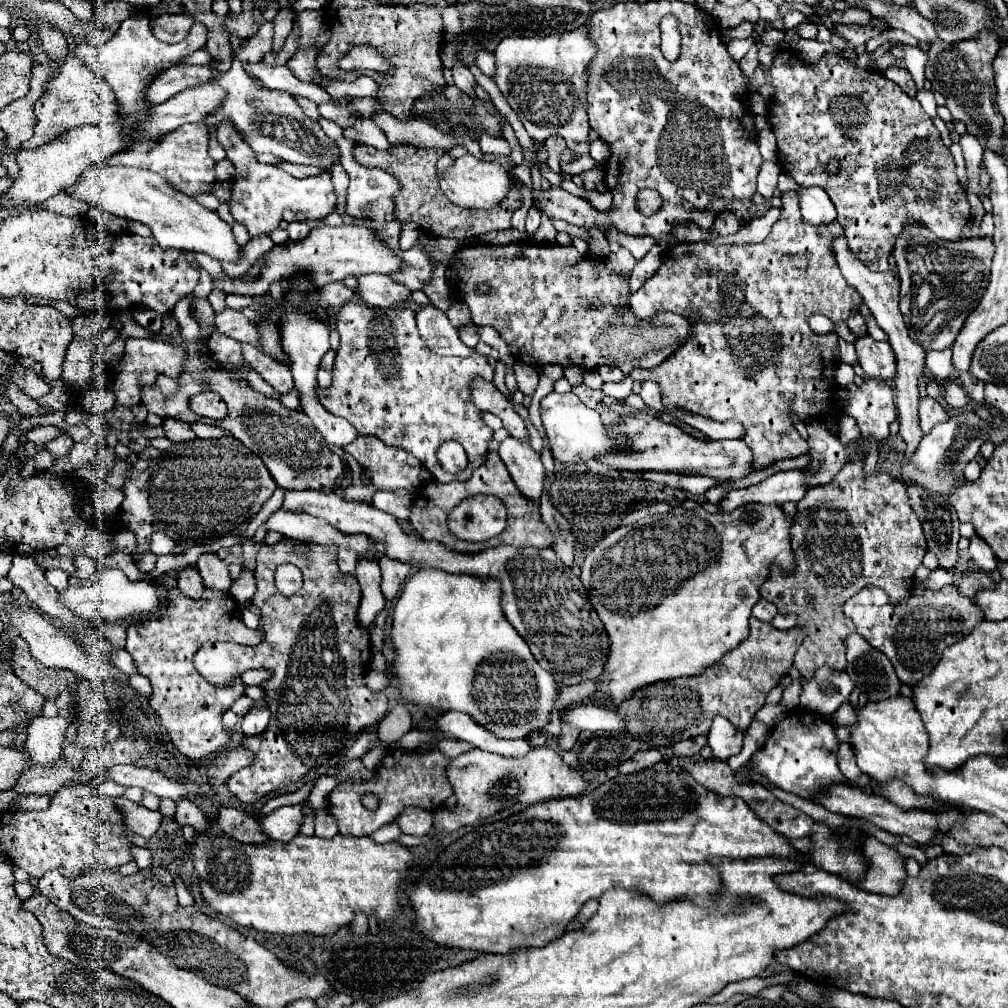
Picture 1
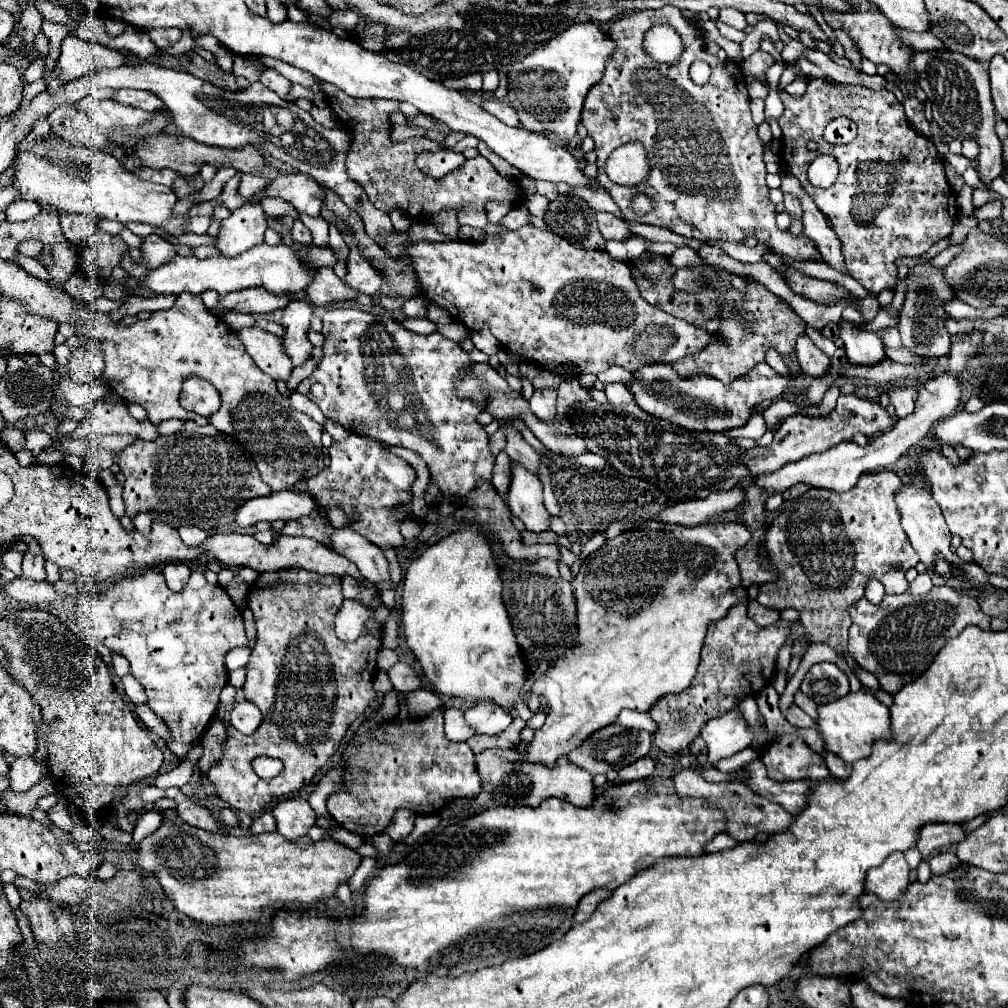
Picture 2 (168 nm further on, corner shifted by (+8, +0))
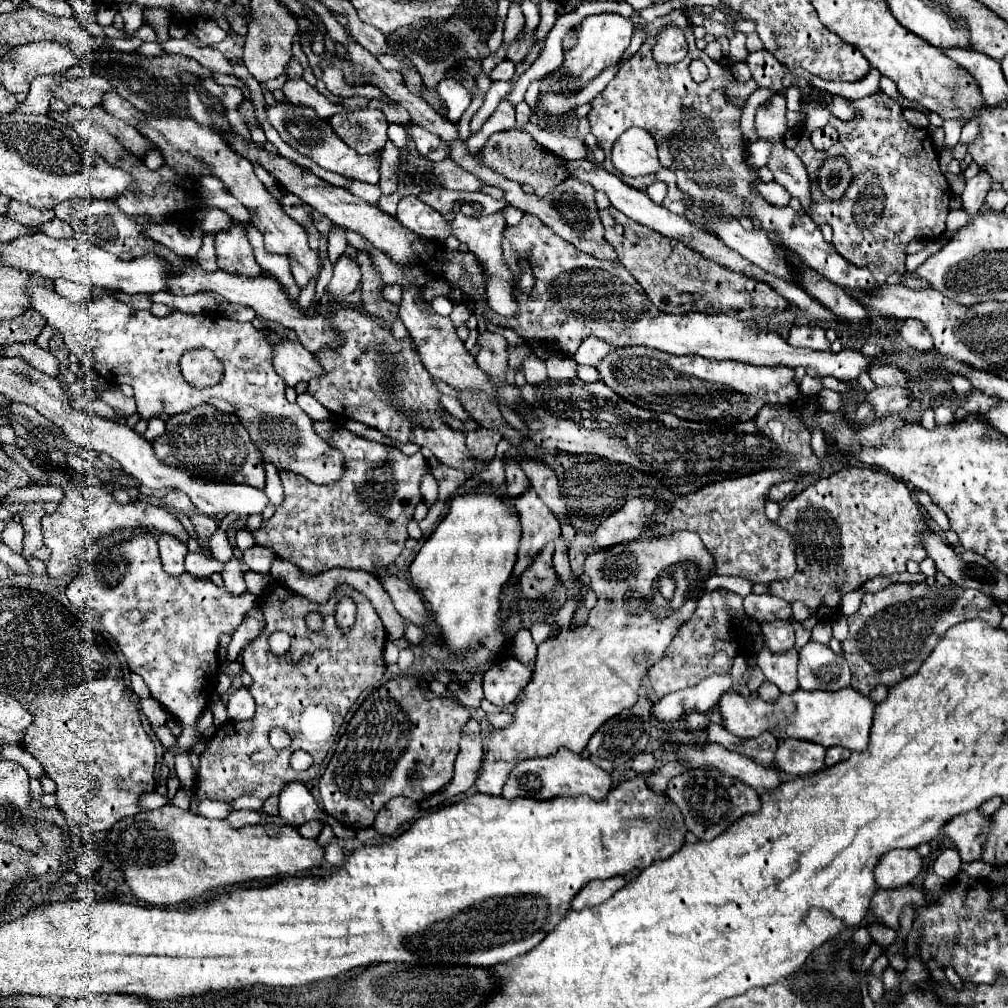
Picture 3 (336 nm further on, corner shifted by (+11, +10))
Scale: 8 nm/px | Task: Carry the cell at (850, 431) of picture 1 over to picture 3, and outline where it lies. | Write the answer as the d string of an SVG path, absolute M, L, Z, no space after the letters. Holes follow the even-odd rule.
M852 467L818 479L792 497L776 521L798 541L798 569L790 579L772 581L770 593L790 603L804 601L814 617L832 619L846 593L872 577L904 573L908 561L920 563L928 557L920 537L924 519L906 483L878 469Z

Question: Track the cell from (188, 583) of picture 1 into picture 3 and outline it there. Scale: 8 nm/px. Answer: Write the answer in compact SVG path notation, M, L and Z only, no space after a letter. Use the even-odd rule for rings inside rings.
M166 533L158 537L158 545L160 545L160 557L162 557L164 571L170 575L182 575L188 545L172 535L166 535Z

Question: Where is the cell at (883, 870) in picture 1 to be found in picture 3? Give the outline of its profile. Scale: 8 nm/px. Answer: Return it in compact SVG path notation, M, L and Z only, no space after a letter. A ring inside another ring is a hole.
M894 849L876 865L876 883L882 889L900 889L910 885L924 869L924 859L916 849Z

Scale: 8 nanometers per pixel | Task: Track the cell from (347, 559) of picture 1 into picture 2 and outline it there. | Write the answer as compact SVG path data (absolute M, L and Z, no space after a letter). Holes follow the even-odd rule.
M343 575L341 577L341 587L343 587L343 597L345 599L359 599L359 593L361 593L361 587L357 585L357 581L349 575Z

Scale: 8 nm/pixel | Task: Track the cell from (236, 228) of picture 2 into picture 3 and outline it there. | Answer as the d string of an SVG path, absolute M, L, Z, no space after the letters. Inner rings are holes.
M234 223L228 231L216 233L216 261L218 267L230 275L256 277L262 273L242 223Z

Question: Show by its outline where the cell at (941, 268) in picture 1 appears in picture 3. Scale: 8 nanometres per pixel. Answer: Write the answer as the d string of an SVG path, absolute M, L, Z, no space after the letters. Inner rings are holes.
M912 319L912 321L904 321L902 329L900 329L900 335L904 337L904 341L912 347L912 349L918 349L918 351L930 351L934 345L932 345L932 337L930 333L924 329L924 325L920 325L920 321Z

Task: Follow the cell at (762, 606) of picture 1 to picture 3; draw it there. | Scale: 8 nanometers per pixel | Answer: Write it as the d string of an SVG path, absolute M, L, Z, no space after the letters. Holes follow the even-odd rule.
M754 595L744 597L744 611L748 617L758 623L776 621L776 619L792 619L792 605L774 595Z

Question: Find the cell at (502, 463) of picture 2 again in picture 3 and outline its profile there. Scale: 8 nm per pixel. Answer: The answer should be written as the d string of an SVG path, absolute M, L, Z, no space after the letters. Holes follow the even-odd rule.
M506 461L506 487L512 499L524 495L530 489L530 481L516 461Z

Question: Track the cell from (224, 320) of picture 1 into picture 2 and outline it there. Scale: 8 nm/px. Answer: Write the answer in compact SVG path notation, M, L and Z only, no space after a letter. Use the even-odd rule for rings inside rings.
M247 327L243 331L237 331L237 337L245 345L257 367L261 367L261 371L271 375L273 379L287 381L293 367L287 355L283 355L277 335L271 335L257 327Z

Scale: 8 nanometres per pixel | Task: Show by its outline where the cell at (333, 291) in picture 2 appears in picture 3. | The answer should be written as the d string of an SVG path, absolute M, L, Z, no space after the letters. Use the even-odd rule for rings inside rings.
M146 115L144 135L162 149L166 165L172 165L178 173L190 177L216 175L226 185L226 189L252 213L252 225L264 235L266 251L271 254L288 255L292 275L298 287L304 287L312 277L320 273L320 257L316 251L308 247L306 231L294 219L290 219L282 211L282 207L272 199L268 189L254 175L252 163L244 161L244 157L236 157L236 153L228 149L228 143L216 131L198 125L194 119L156 119L152 115Z

